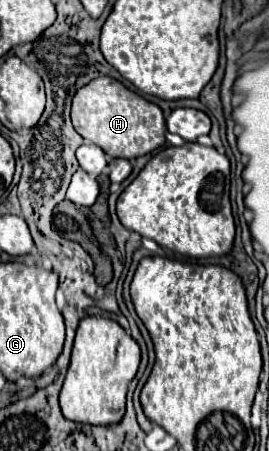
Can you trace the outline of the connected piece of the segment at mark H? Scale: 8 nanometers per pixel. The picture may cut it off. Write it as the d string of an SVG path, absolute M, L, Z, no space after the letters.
M109 76L91 80L75 92L71 122L85 140L97 144L107 156L113 158L133 160L165 146L167 128L161 108Z

